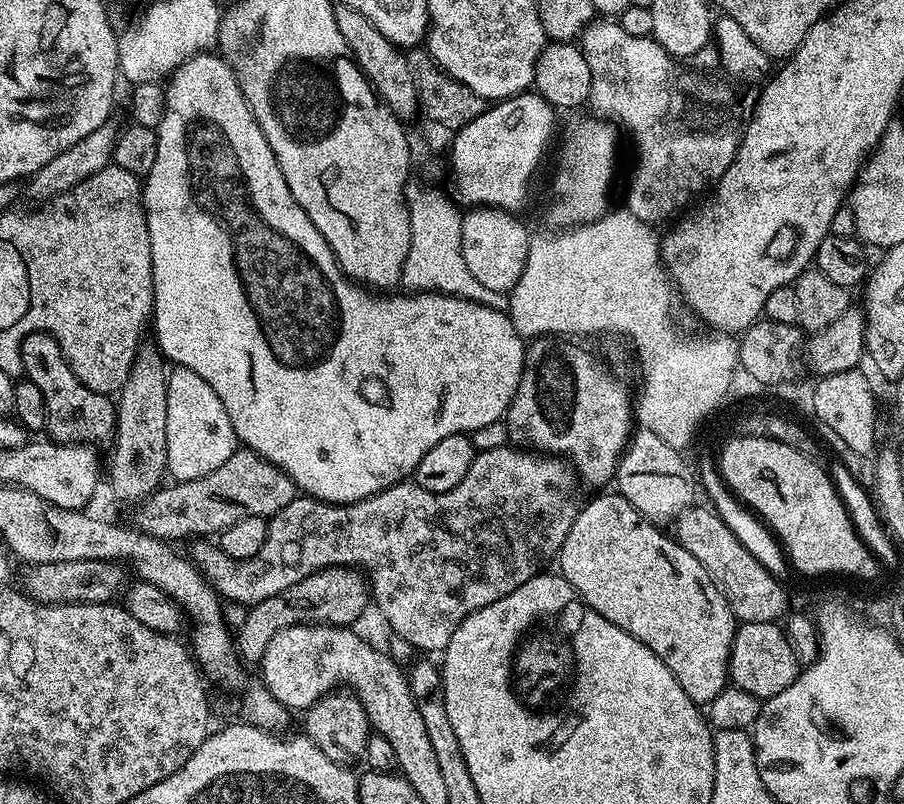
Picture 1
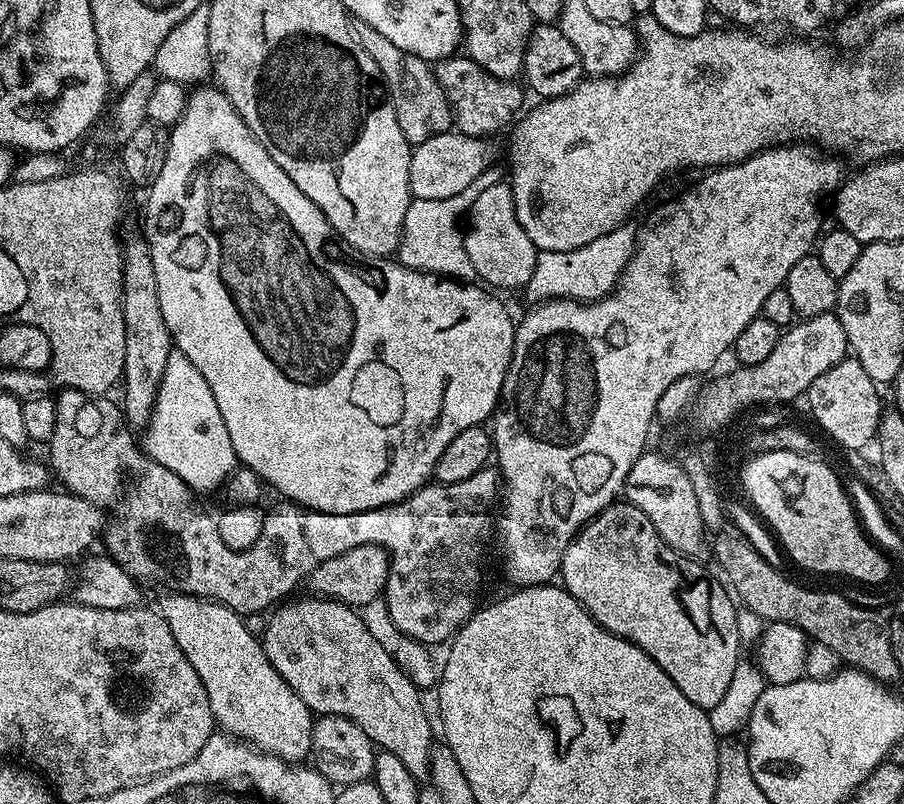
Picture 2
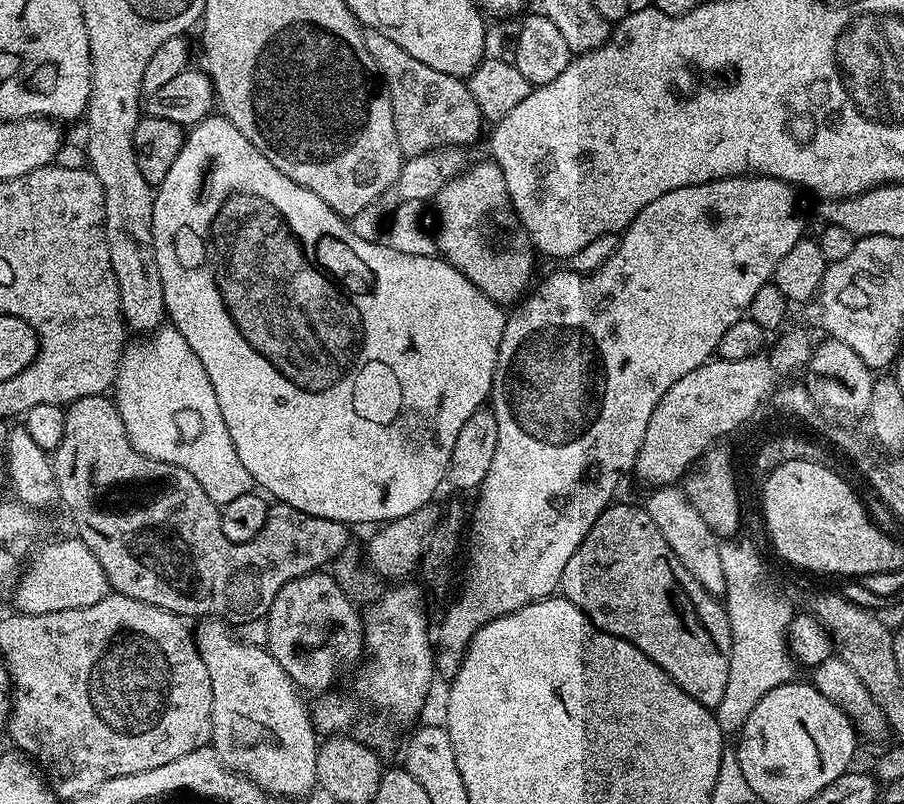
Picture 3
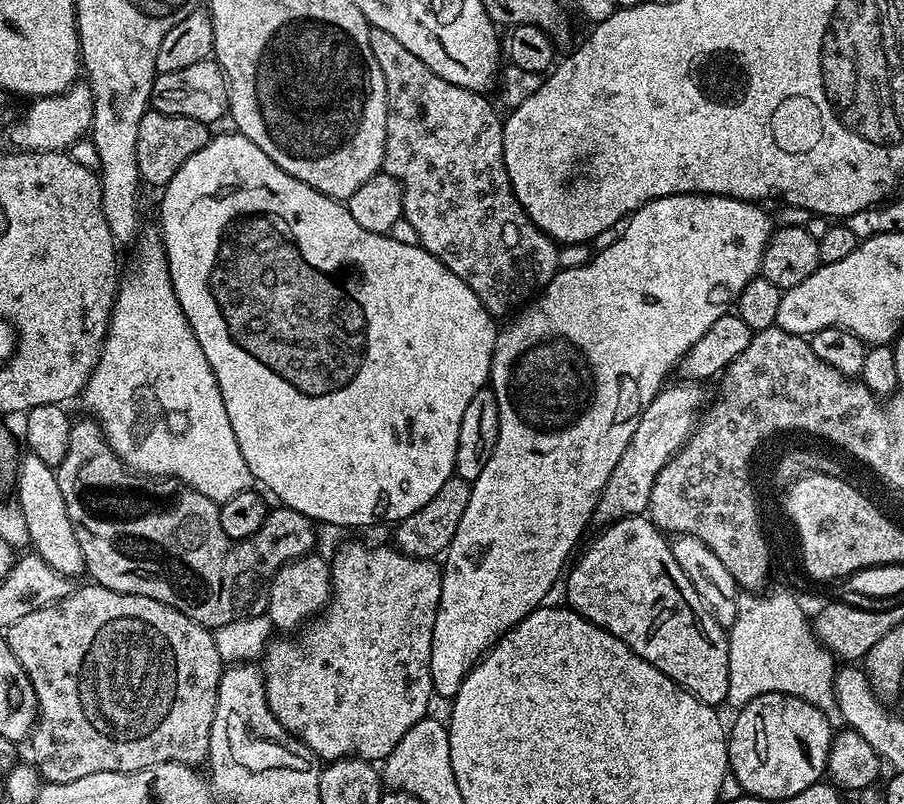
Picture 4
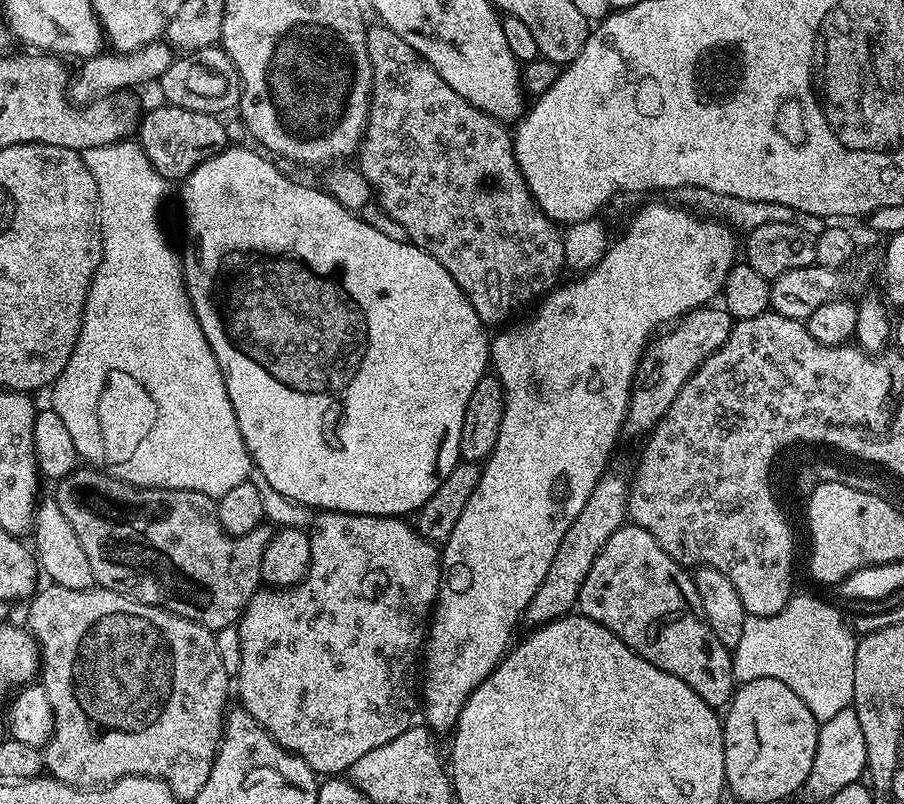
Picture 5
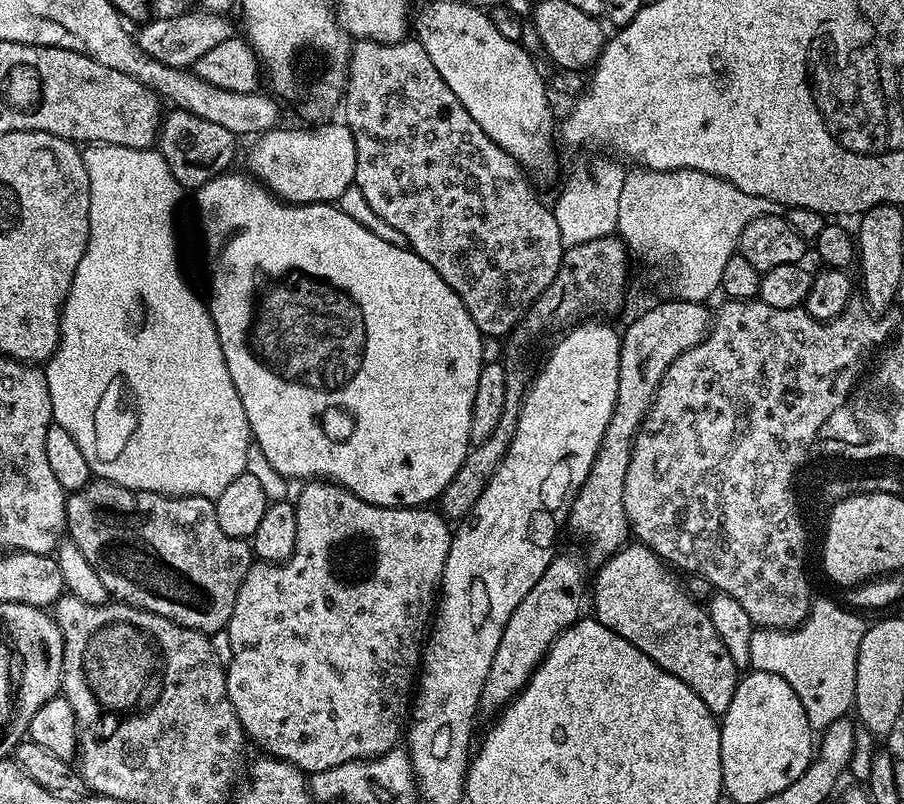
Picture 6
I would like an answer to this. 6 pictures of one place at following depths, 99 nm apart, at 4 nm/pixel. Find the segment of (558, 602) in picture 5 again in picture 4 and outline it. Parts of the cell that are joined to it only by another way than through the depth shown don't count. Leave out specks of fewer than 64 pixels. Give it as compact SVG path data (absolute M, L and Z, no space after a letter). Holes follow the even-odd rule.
M687 378L679 382L681 384L669 383L661 388L660 393L645 406L638 422L638 430L634 430L634 438L630 438L630 446L626 446L622 458L618 458L618 466L614 466L614 471L598 498L592 515L593 525L607 526L627 516L647 513L650 490L654 490L654 482L662 466L672 461L672 455L691 438L706 408L703 383Z

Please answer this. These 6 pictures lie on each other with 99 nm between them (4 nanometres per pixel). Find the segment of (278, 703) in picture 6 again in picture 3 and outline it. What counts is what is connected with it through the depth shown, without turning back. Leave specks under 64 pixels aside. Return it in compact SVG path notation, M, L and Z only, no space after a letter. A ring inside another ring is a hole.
M400 582L389 592L384 592L362 616L364 623L364 646L367 652L366 659L355 669L356 677L352 680L352 688L356 696L372 712L380 716L360 716L360 708L352 700L344 696L320 694L315 697L316 705L310 708L312 727L320 734L350 734L355 740L362 741L369 746L380 746L387 736L395 734L399 728L407 724L415 725L424 703L428 700L428 691L432 688L432 679L437 679L436 662L434 659L434 640L428 636L428 612L424 609L424 596L412 584Z

